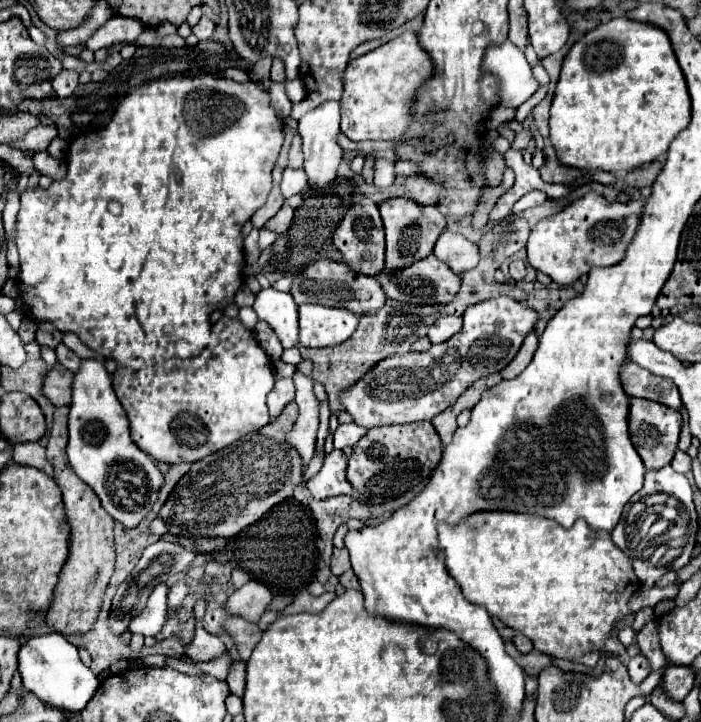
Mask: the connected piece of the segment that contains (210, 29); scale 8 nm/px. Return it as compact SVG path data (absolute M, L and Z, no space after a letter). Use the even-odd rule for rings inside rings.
M201 16L201 20L193 26L193 34L199 38L199 40L207 40L211 38L211 34L215 32L215 22L209 18L209 16Z

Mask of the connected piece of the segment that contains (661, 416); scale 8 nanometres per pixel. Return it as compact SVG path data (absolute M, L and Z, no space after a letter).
M631 398L631 402L629 402L629 434L631 434L631 442L647 470L659 470L671 462L671 458L677 450L679 430L681 430L679 410L661 406L657 402L649 402L645 398Z

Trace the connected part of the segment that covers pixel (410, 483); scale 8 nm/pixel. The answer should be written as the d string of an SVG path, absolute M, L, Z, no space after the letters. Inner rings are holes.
M431 422L371 428L353 446L353 454L347 462L347 480L363 504L385 504L403 496L407 490L415 488L423 478L427 478L439 464L441 452L441 440Z

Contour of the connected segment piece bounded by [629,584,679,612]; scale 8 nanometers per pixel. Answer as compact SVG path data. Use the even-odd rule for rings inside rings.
M653 586L649 590L641 588L631 600L629 600L629 610L631 612L637 612L641 610L643 606L655 606L657 600L665 600L665 598L675 598L677 596L677 590L679 586L665 586L665 588L659 588L659 586Z

